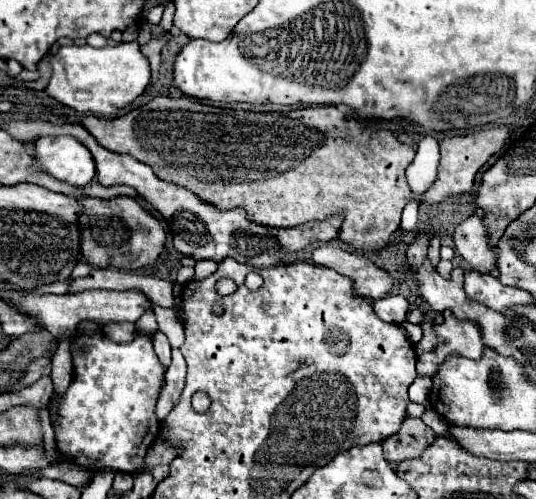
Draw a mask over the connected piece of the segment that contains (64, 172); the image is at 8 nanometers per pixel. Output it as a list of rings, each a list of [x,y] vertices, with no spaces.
[[[40,137],[34,143],[32,169],[76,187],[88,185],[96,175],[90,151],[74,137]]]

